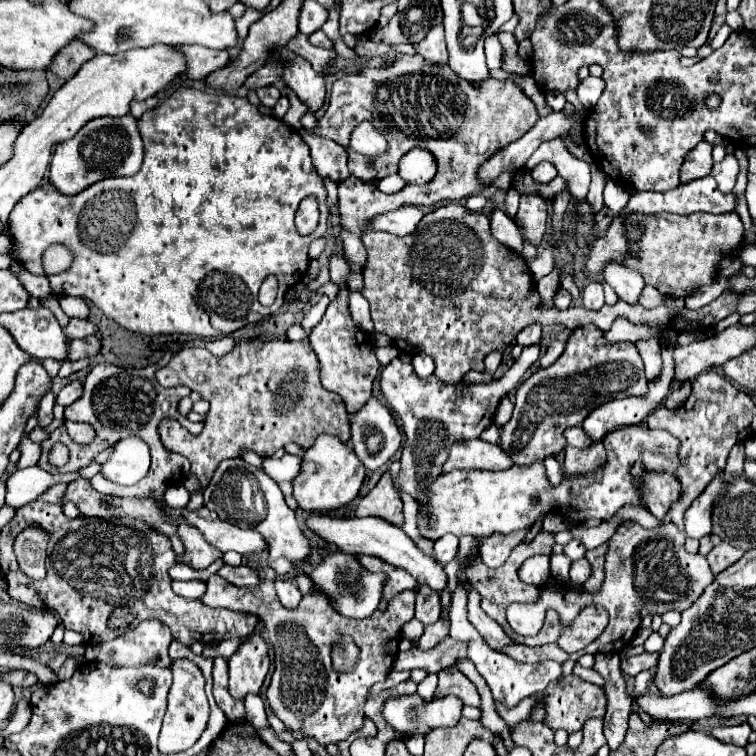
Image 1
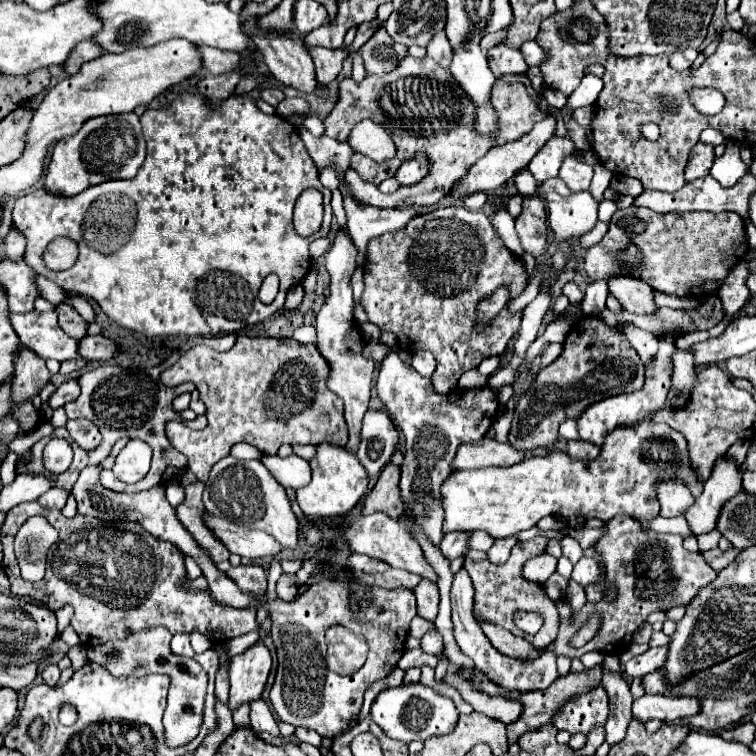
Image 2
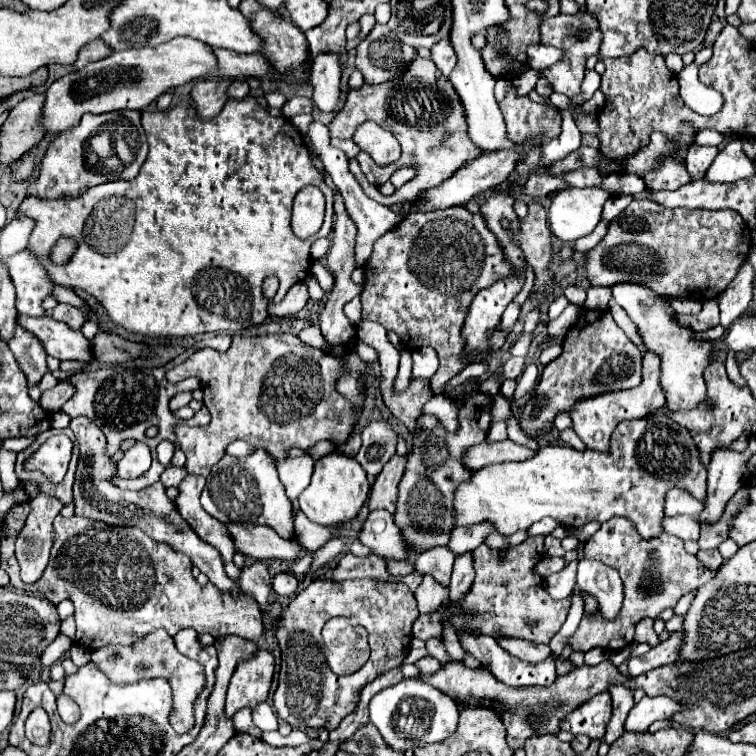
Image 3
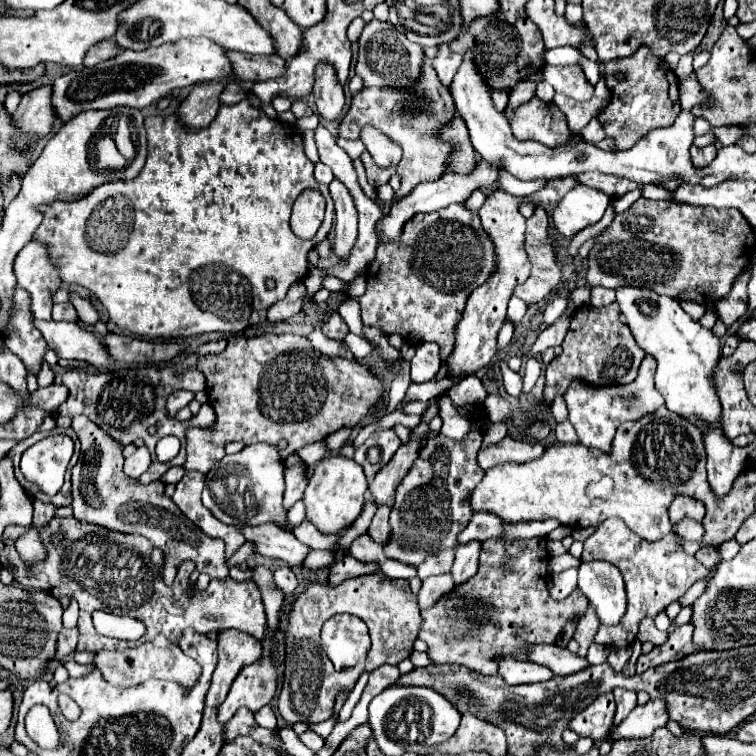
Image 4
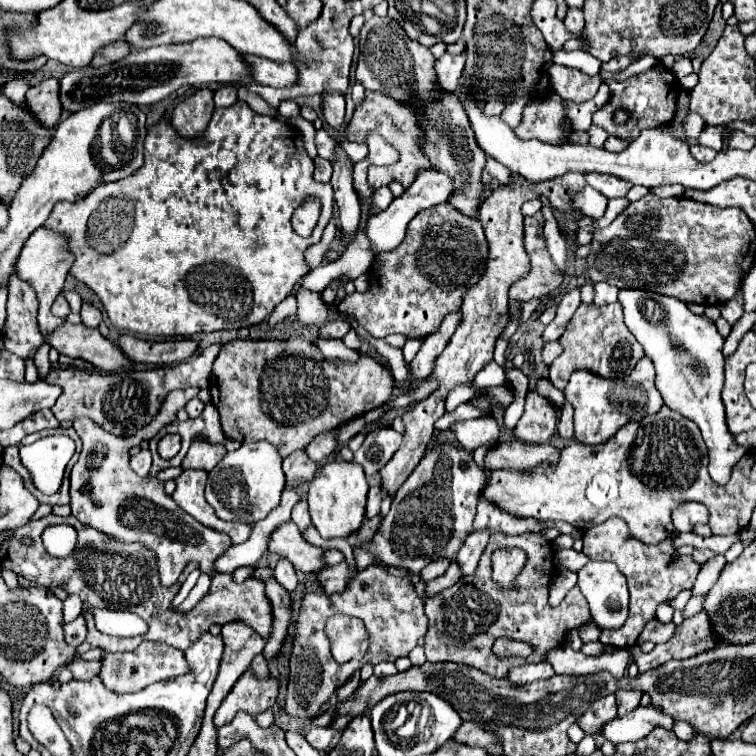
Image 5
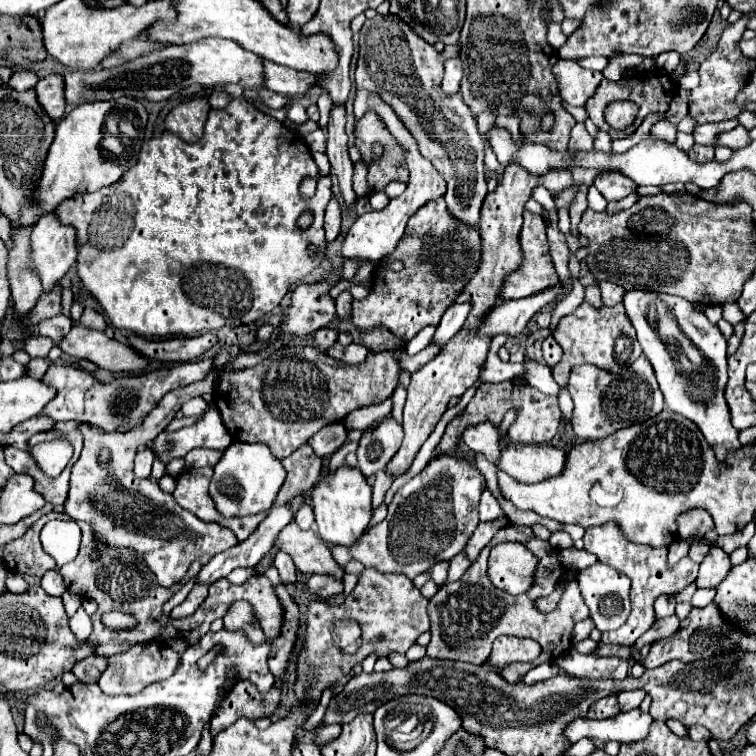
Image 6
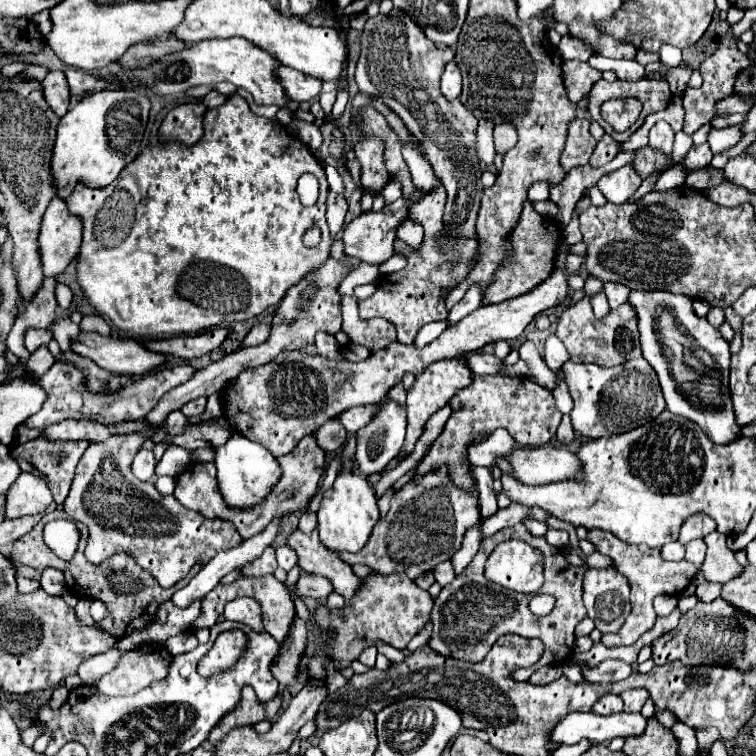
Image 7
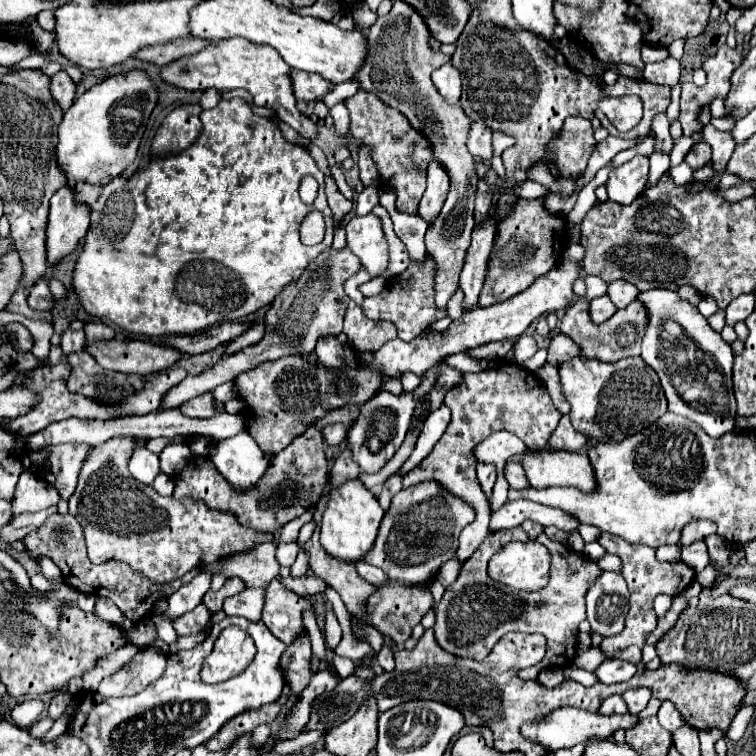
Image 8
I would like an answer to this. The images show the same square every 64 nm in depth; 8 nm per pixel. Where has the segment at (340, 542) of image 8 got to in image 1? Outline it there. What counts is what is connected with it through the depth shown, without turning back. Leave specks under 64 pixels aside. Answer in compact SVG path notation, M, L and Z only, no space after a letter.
M322 434L302 458L302 474L298 476L298 480L294 480L294 498L298 506L310 514L332 512L350 504L358 496L364 478L364 464L360 464L354 450L344 442L336 440L336 436Z

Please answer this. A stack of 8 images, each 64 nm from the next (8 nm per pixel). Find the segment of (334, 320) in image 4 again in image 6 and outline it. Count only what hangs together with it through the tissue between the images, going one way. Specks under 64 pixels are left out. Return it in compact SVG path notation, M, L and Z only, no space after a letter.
M322 328L320 332L314 334L314 340L316 340L318 348L320 348L322 352L326 352L330 346L334 346L336 336L338 336L338 332L336 332L334 328Z

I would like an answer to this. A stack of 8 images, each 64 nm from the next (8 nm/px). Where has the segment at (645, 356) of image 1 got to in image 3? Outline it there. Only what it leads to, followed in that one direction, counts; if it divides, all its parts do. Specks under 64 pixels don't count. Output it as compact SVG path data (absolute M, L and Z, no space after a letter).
M612 302L612 304L608 304L608 308L610 308L610 312L612 312L612 316L614 316L614 320L616 320L616 324L630 336L630 338L634 338L636 340L636 344L640 346L640 336L636 334L636 328L634 328L634 324L632 324L632 320L628 318L628 314L616 304L616 302Z

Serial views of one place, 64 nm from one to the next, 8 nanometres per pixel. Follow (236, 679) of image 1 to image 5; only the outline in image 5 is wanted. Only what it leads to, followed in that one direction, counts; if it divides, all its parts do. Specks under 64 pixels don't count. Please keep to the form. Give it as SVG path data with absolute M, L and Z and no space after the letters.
M244 672L238 682L234 684L228 696L224 698L224 702L220 704L220 708L216 710L214 716L214 726L222 728L224 724L228 724L240 710L256 716L260 712L266 712L274 706L278 696L278 682L272 680L264 680L264 684L260 684L260 680L256 680L252 676L252 672Z

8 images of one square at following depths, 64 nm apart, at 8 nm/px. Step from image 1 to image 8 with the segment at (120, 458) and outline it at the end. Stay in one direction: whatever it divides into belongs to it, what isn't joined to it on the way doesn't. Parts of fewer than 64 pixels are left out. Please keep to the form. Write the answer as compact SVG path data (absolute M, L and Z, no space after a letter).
M140 448L132 454L128 468L130 468L130 474L138 482L152 484L154 478L160 474L160 458L158 458L158 454L150 452L148 448Z

